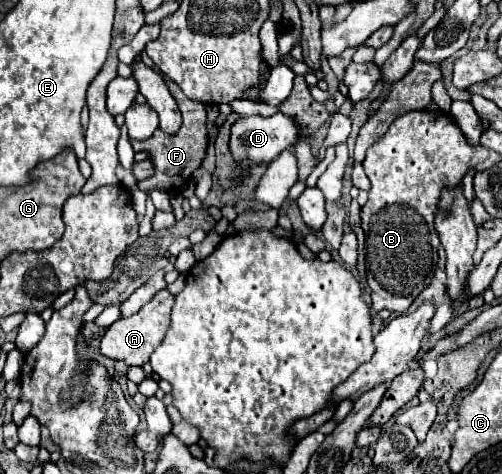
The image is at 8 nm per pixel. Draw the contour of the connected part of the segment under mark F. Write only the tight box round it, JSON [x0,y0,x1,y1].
[131,77,209,195]

